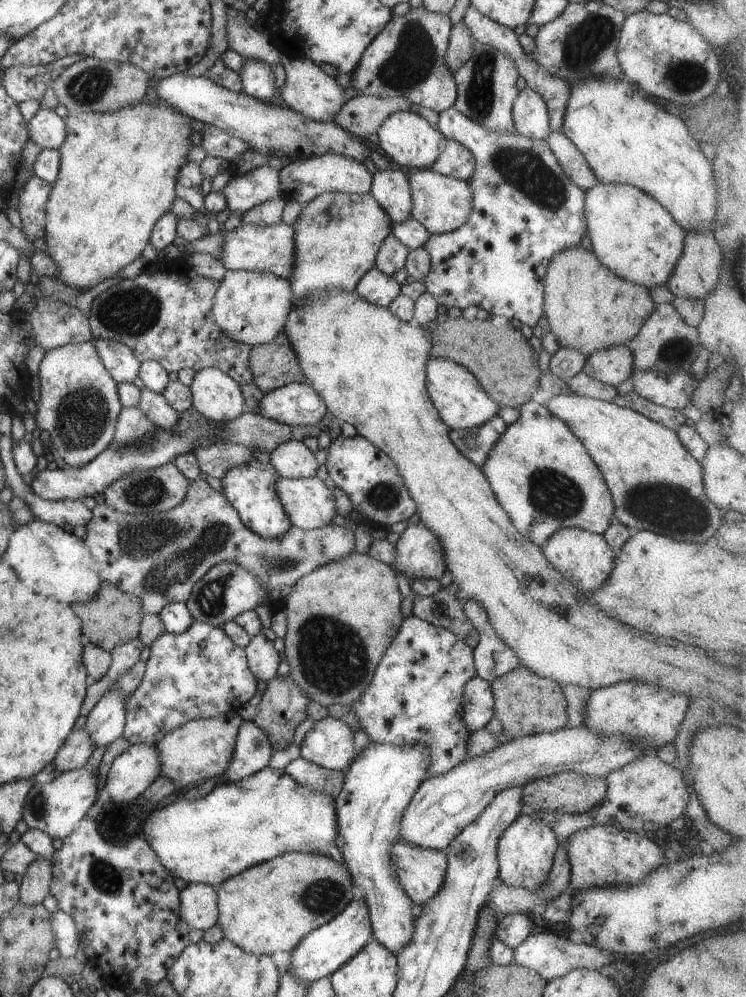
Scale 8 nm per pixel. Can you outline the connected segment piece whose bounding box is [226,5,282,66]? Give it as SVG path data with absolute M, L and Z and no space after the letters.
M232 5L226 7L228 49L238 52L243 58L260 60L271 66L278 64L282 53L271 43L267 35L250 26L250 20L244 12Z

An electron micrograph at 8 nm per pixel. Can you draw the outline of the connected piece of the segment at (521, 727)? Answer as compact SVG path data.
M520 665L495 678L491 687L494 697L493 714L502 725L504 739L556 732L568 724L568 704L563 687L552 679L534 674L525 666Z

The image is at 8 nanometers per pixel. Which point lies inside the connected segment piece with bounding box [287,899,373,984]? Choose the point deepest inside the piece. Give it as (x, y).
(324, 950)

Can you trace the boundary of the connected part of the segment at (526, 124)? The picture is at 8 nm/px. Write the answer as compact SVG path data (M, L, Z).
M531 88L519 92L511 108L516 131L532 140L546 140L550 134L550 117L546 102Z

